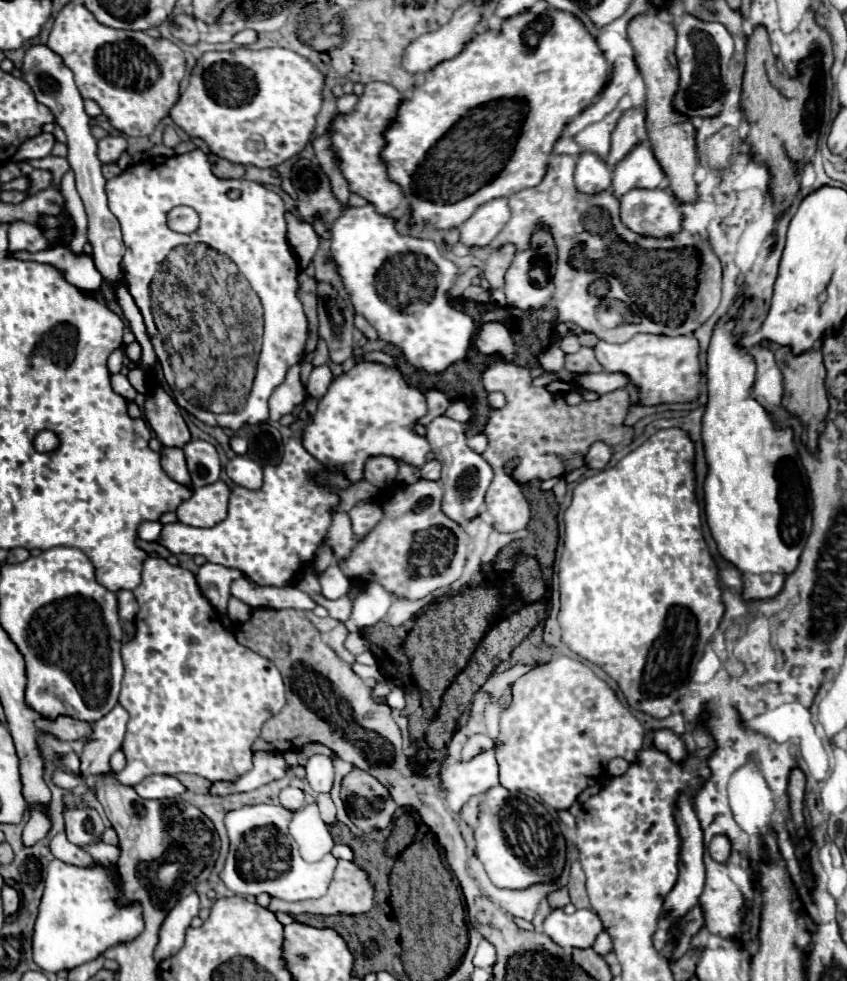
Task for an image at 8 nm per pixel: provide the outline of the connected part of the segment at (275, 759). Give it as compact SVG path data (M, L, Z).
M256 751L254 753L254 767L240 777L240 781L234 783L214 783L212 793L226 795L226 793L242 793L242 791L254 791L274 779L280 779L286 775L286 761L278 753L268 751Z

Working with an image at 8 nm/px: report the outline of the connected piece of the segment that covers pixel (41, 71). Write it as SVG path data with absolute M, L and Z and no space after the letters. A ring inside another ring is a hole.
M32 45L28 51L26 51L26 57L24 57L24 81L32 87L36 99L46 105L56 123L64 129L68 141L68 163L72 167L72 171L76 173L76 189L84 201L84 207L86 207L86 215L88 215L88 241L90 245L94 247L94 265L96 269L100 271L100 275L108 281L108 285L114 289L116 293L116 299L118 299L118 305L124 313L124 319L130 323L130 331L134 333L136 341L140 343L142 347L142 361L140 361L140 369L148 375L154 375L154 367L158 363L158 357L152 349L152 343L150 343L150 337L146 333L146 325L144 325L144 317L138 309L138 305L134 303L130 291L128 291L128 285L124 283L124 271L120 267L120 261L124 257L124 243L122 243L122 233L120 233L120 223L116 221L116 217L112 215L112 211L108 209L108 199L106 199L106 191L104 191L104 185L106 185L106 179L102 175L102 163L100 159L96 157L96 139L92 137L90 133L90 117L84 113L84 103L82 103L82 95L78 93L76 89L76 83L74 83L74 75L68 67L64 67L64 63L60 61L60 57L56 53L52 53L46 45Z

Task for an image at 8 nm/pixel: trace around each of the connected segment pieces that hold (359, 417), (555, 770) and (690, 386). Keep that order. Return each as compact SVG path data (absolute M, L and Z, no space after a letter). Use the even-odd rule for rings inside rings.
M364 361L332 381L328 393L318 403L312 425L304 427L304 447L316 461L344 471L352 485L362 479L364 461L374 455L404 459L420 469L428 459L430 445L412 429L426 411L426 397L416 387L410 387L400 371Z
M554 657L520 677L512 685L512 705L502 713L500 735L496 739L496 761L500 769L500 785L508 791L530 789L540 795L542 803L556 811L568 809L576 797L606 773L606 765L614 757L636 761L636 753L644 745L644 727L616 697L606 681L598 679L588 665L570 657Z
M638 333L626 343L598 341L594 347L598 363L606 373L622 373L638 389L640 405L692 403L700 397L700 345L696 337L668 337Z

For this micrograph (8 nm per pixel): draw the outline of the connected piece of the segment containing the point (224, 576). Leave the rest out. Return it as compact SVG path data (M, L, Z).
M204 563L196 573L196 581L202 595L210 601L210 605L218 611L218 615L226 615L224 601L228 601L230 581L234 581L236 577L242 577L242 573L236 569L224 569L222 565L212 565L212 563Z

